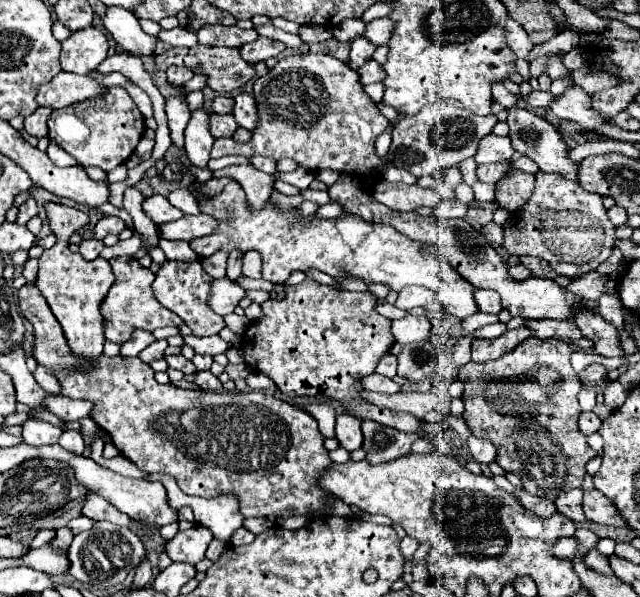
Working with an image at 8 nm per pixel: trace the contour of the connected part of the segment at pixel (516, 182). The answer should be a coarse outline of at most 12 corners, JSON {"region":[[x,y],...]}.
{"region":[[509,169],[495,185],[499,207],[515,213],[535,189],[533,175]]}

